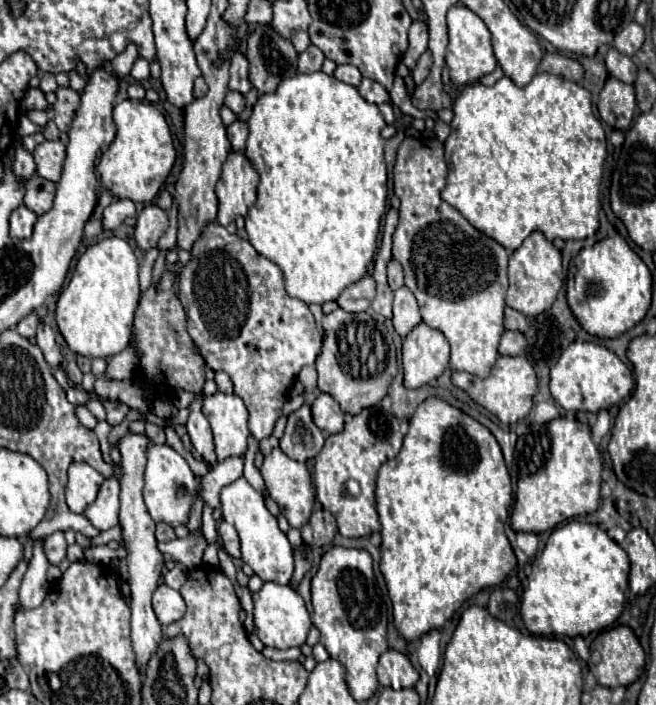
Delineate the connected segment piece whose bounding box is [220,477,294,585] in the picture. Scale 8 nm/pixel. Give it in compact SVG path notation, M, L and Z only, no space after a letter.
M240 477L238 481L234 481L222 489L220 501L222 501L224 521L234 525L240 535L242 561L248 563L262 581L276 581L276 583L288 585L290 577L294 573L292 545L286 539L286 535L280 531L276 517L266 509L264 497L258 491L254 491L244 477Z

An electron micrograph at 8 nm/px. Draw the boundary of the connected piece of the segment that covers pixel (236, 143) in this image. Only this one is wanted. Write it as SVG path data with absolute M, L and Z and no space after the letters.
M236 119L232 125L228 125L228 139L232 143L232 151L244 151L248 139L248 123Z

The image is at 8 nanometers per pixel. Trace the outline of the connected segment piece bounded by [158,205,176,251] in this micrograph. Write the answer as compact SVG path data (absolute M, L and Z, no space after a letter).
M172 205L168 215L170 215L170 227L158 241L158 249L160 251L168 251L170 247L176 247L176 205Z

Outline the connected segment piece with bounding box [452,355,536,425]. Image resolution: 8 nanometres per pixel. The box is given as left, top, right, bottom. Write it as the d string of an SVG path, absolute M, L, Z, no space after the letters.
M498 357L492 373L486 379L478 379L470 373L452 373L452 383L466 391L472 401L494 413L504 425L522 421L532 409L532 397L536 393L536 373L526 357Z

